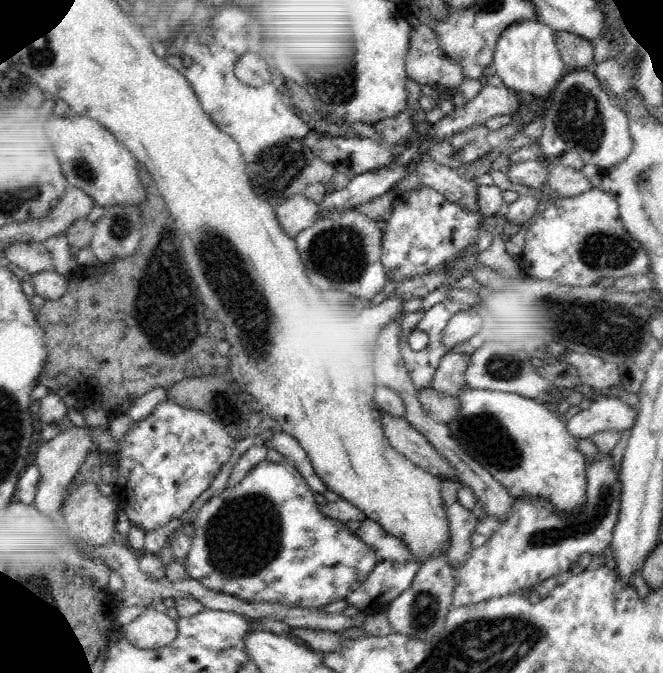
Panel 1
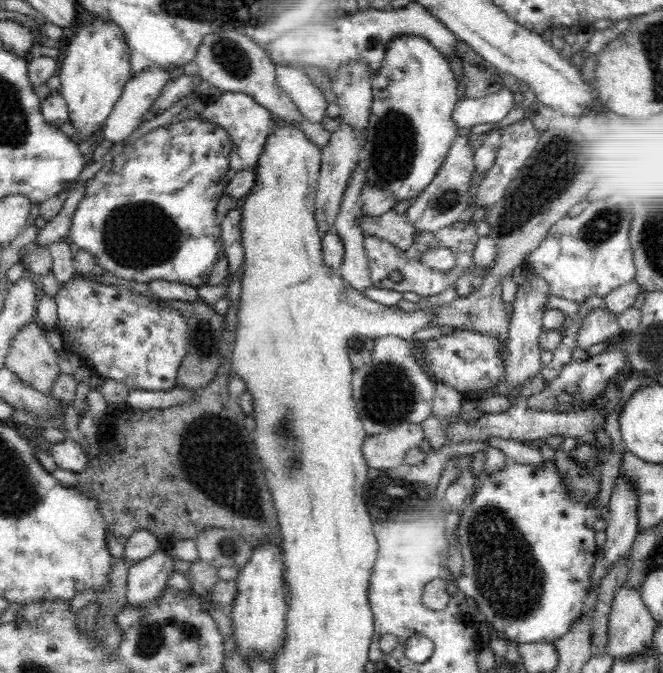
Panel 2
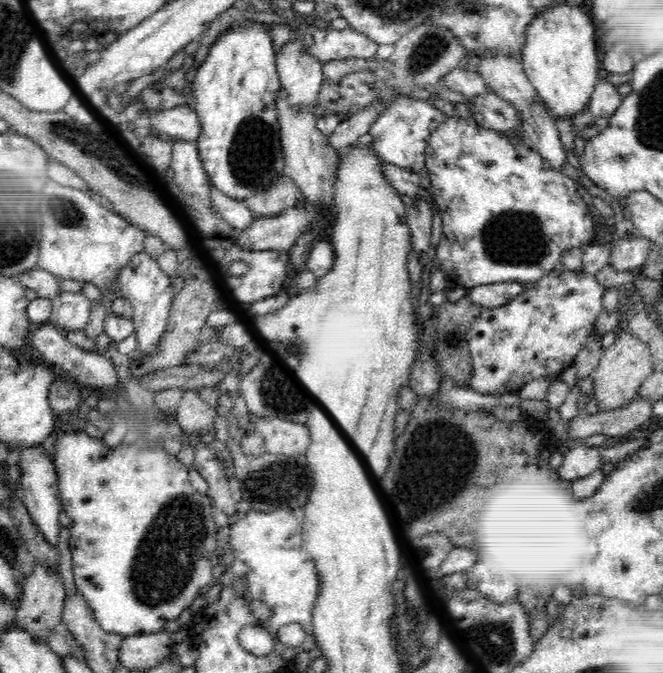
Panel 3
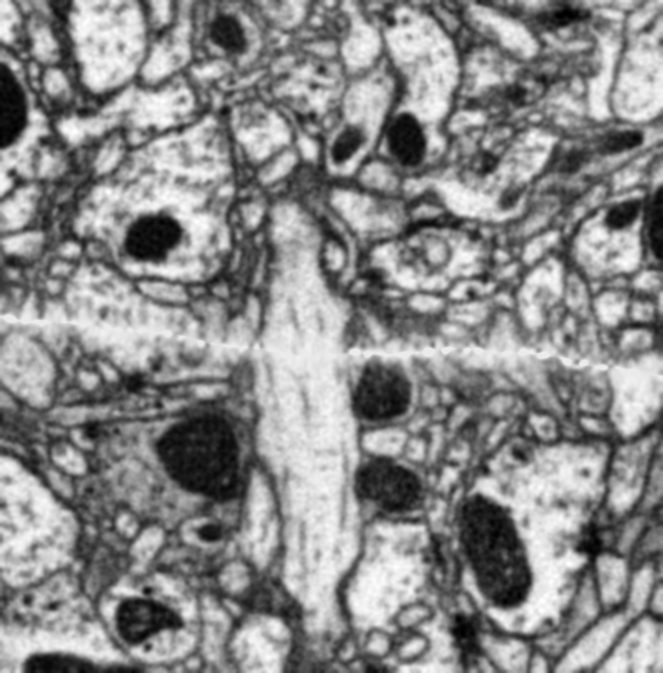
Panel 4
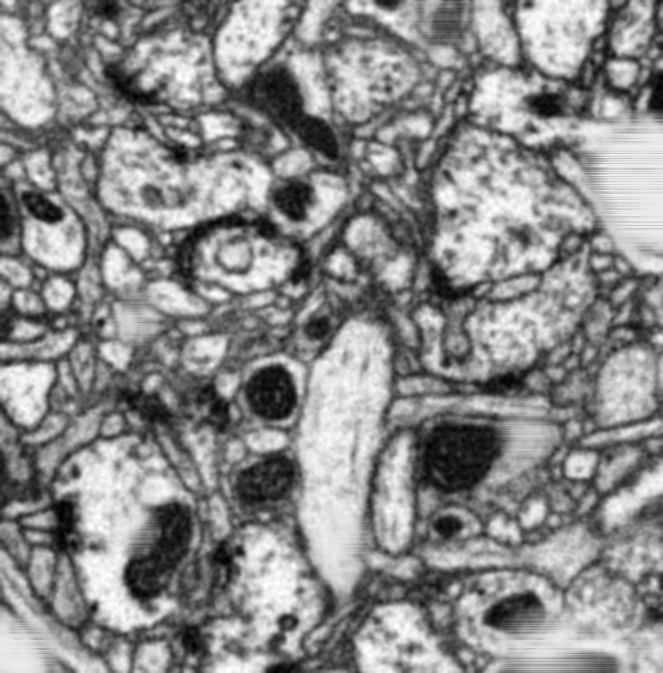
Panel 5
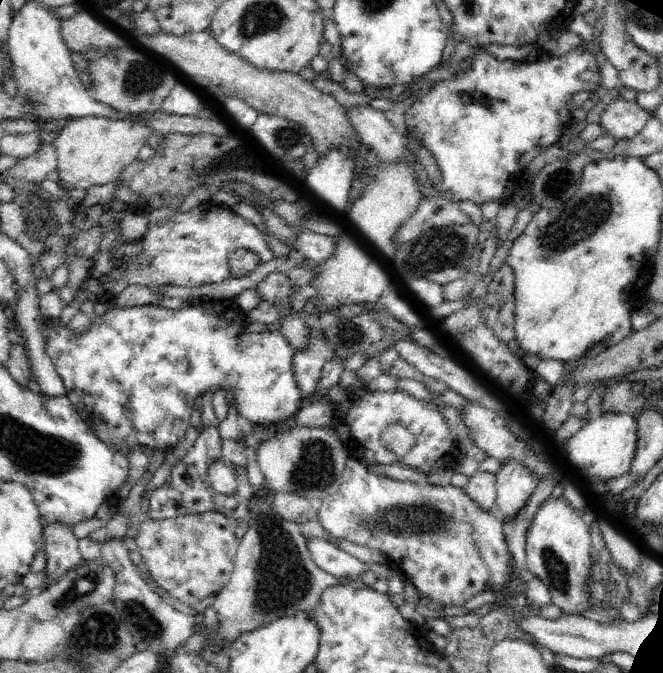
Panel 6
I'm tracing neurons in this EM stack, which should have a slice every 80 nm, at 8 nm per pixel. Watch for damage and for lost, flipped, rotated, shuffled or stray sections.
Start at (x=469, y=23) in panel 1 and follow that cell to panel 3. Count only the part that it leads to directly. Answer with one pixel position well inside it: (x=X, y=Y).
(x=1, y=483)

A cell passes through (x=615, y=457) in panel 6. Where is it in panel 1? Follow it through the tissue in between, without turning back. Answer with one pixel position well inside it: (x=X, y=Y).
(x=525, y=57)

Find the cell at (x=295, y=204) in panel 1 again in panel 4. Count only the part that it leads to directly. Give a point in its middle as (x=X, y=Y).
(x=389, y=443)

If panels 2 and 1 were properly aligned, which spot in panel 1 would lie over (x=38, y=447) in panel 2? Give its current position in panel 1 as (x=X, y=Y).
(x=34, y=432)

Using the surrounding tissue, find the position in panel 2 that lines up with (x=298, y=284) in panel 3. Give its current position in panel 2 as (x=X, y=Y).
(x=350, y=275)

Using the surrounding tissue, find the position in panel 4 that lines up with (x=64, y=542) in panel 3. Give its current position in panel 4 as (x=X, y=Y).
(x=596, y=545)

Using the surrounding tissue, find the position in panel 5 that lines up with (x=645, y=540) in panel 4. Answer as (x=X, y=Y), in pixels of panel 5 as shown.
(x=9, y=541)

